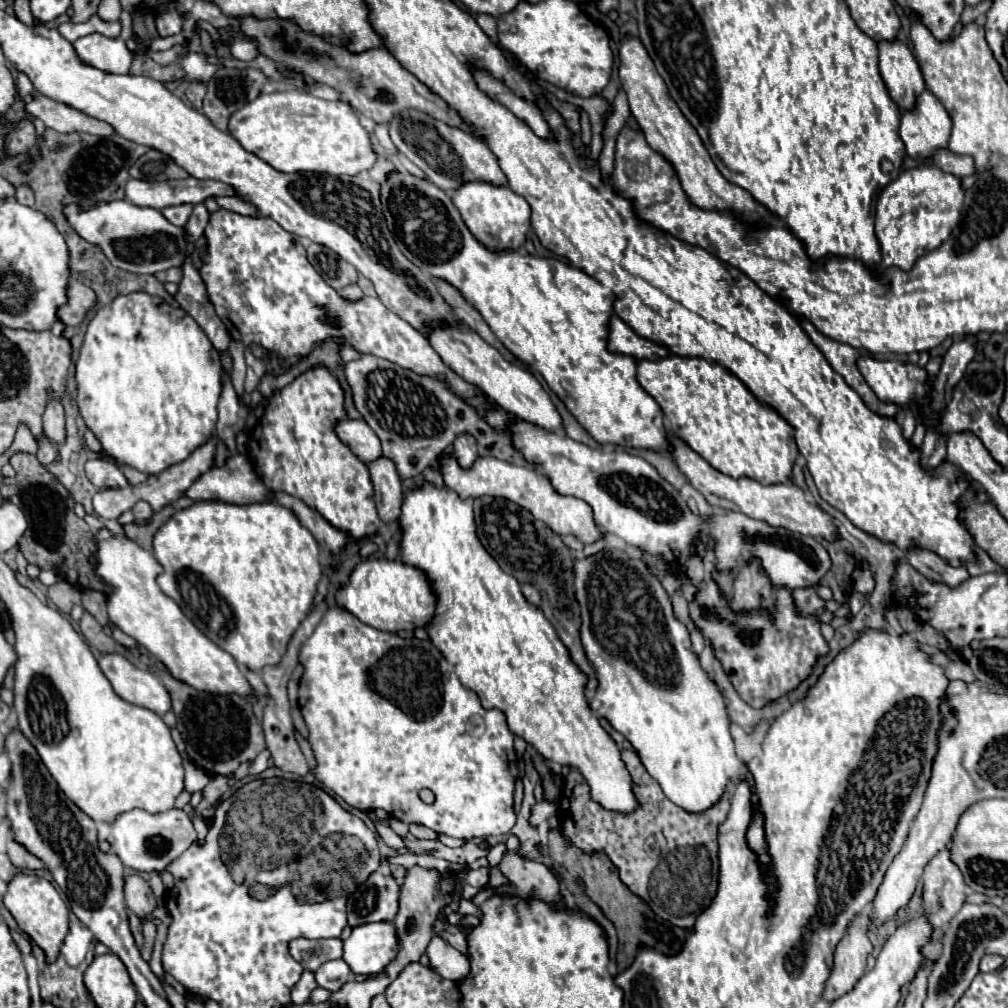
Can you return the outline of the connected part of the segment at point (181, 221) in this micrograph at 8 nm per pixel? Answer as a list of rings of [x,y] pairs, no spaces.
[[[177,205],[177,207],[165,207],[165,209],[161,209],[161,213],[163,213],[173,225],[179,225],[179,227],[183,227],[183,225],[187,223],[191,211],[193,211],[191,205]]]

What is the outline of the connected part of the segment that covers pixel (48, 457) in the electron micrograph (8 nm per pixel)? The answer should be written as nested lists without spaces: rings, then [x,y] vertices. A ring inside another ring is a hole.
[[[43,437],[43,439],[39,441],[39,451],[37,451],[39,463],[41,463],[41,465],[49,465],[49,463],[55,461],[55,457],[57,457],[57,445],[51,443],[47,437]]]

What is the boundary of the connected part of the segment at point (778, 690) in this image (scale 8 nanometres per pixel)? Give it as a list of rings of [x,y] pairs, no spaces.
[[[703,581],[695,599],[689,603],[689,615],[711,645],[735,691],[755,709],[797,689],[813,673],[817,659],[829,653],[829,643],[821,635],[819,617],[801,615],[789,587],[775,589],[773,605],[767,609],[737,613],[715,581]]]

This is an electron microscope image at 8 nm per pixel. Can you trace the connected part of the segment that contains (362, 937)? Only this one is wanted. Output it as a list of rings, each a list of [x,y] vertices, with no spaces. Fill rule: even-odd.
[[[365,923],[353,929],[351,937],[343,943],[343,961],[351,967],[353,973],[359,975],[379,975],[395,957],[399,951],[399,939],[397,929],[393,923]]]

